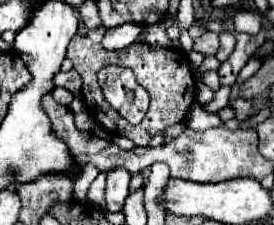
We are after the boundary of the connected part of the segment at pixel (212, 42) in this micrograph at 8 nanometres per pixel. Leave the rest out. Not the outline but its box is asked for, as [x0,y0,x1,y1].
[194,31,220,57]

